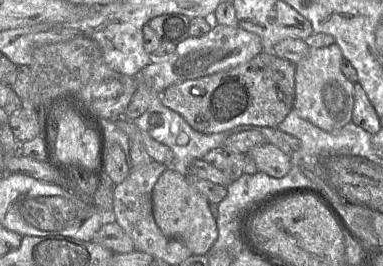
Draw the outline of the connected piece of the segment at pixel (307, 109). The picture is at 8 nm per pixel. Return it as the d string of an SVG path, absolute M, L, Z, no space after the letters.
M337 43L310 48L306 58L295 64L295 100L297 115L324 131L339 130L351 122L354 108L354 84L341 71L342 51Z

